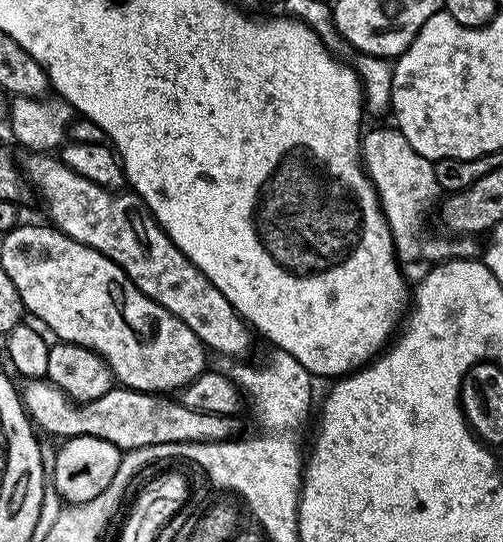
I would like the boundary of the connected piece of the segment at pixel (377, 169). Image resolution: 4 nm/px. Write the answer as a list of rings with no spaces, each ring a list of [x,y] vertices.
[[[395,128],[372,130],[362,138],[362,161],[368,177],[376,185],[376,195],[384,207],[388,226],[394,231],[397,243],[412,242],[420,225],[424,222],[424,213],[441,197],[438,176],[434,176],[434,164],[426,156],[410,148],[410,140],[402,136]]]

